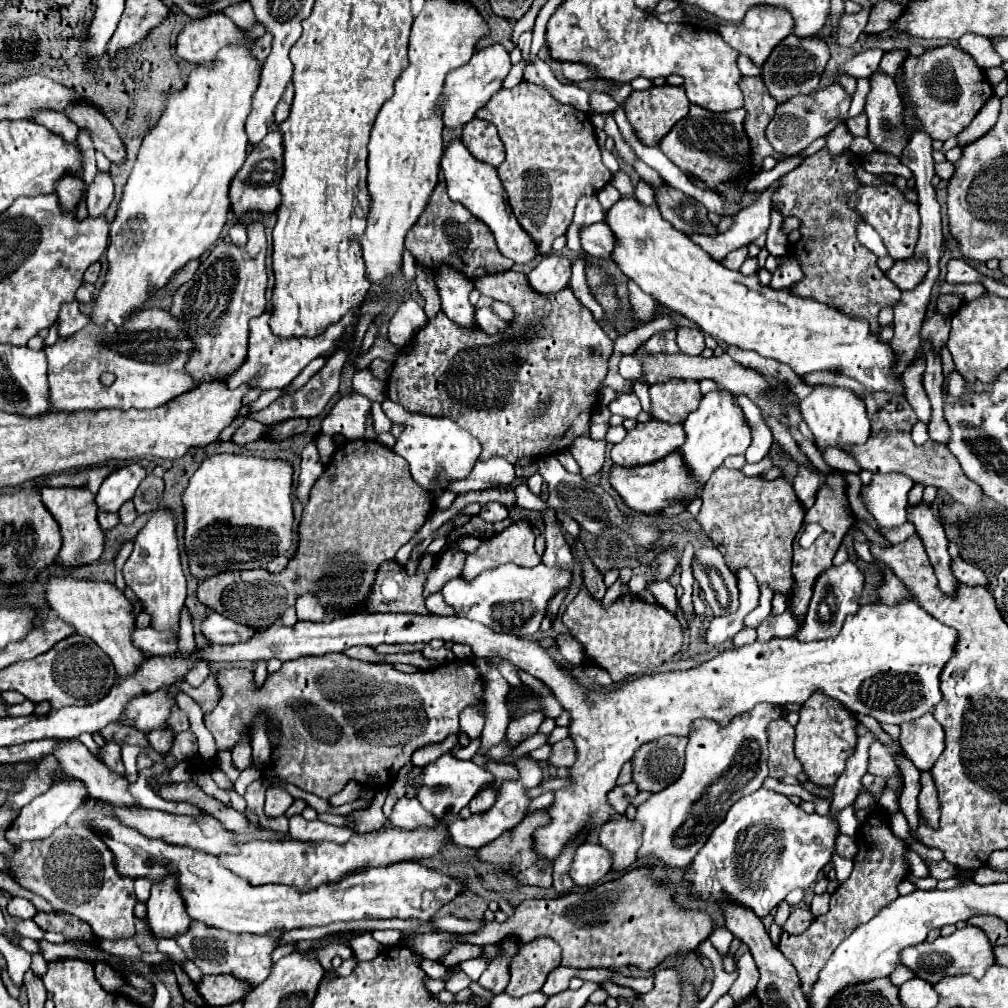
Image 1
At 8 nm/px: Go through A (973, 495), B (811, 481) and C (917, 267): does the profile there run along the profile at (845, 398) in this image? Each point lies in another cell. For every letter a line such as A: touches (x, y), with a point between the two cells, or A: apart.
A: touches (869, 427)
B: apart
C: apart

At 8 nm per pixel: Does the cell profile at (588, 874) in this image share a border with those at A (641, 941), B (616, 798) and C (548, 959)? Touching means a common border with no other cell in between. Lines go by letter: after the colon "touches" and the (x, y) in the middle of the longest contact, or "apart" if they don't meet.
A: touches (587, 887)
B: apart
C: apart

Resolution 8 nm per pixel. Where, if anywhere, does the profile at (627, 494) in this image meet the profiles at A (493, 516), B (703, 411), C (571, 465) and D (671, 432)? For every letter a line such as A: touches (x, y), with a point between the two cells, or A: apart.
A: apart
B: touches (683, 467)
C: apart
D: touches (644, 463)

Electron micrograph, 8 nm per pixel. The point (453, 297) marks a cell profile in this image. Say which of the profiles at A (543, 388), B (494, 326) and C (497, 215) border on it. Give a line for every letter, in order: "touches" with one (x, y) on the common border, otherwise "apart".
A: touches (465, 328)
B: touches (475, 319)
C: apart

